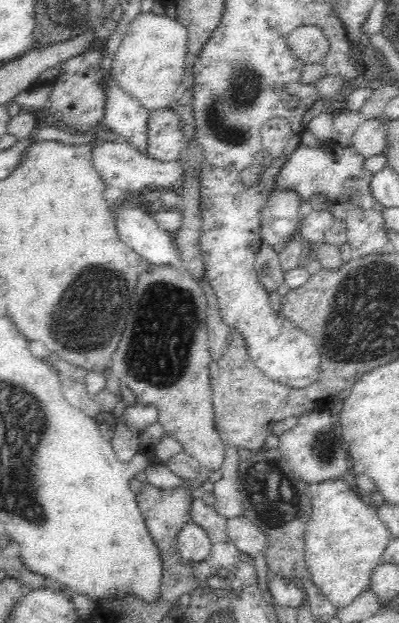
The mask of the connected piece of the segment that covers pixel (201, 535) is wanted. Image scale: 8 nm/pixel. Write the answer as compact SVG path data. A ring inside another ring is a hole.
M188 522L177 535L177 548L180 555L188 561L204 561L210 553L211 541L208 534L196 523Z

